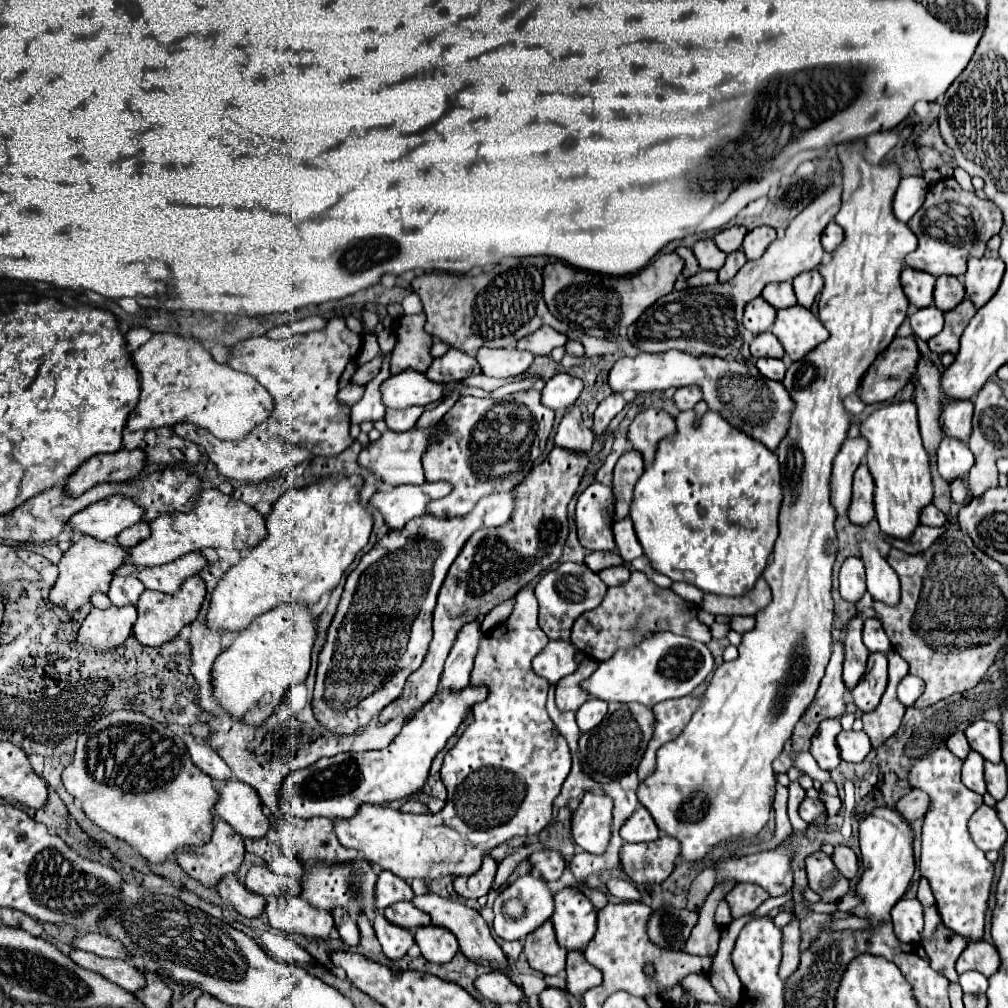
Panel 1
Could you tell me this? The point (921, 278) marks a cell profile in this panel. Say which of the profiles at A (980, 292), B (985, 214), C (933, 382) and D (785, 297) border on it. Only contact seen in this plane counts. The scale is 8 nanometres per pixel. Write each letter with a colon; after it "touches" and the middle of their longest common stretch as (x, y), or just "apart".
A: apart
B: touches (922, 270)
C: apart
D: apart

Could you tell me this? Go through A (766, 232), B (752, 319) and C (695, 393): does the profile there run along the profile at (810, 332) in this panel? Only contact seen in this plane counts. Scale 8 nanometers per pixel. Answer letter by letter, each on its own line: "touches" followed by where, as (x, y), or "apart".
A: apart
B: touches (774, 320)
C: apart

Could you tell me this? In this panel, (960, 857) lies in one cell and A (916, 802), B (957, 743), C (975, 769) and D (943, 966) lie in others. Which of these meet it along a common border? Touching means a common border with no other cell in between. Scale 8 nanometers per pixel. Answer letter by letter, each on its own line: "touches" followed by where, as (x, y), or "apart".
A: touches (927, 795)
B: touches (953, 752)
C: touches (965, 784)
D: touches (954, 932)

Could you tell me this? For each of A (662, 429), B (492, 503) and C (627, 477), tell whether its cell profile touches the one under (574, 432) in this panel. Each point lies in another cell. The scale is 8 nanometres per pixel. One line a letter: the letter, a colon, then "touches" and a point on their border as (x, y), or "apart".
A: apart
B: apart
C: apart

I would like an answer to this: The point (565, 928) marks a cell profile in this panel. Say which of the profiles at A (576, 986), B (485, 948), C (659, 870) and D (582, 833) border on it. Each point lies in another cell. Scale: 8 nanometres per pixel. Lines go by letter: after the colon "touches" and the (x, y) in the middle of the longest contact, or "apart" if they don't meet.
A: touches (575, 950)
B: apart
C: apart
D: apart

